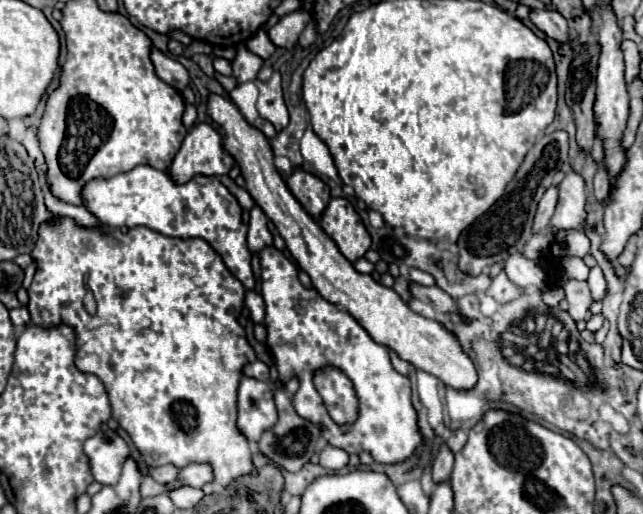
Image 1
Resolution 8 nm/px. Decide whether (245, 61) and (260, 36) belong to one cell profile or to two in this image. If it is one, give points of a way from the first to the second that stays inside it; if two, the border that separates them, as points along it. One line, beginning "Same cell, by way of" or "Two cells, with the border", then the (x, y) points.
Two cells, with the border (245, 43), (247, 49), (250, 52), (257, 54), (258, 56), (260, 56), (260, 58), (263, 58), (263, 60)

